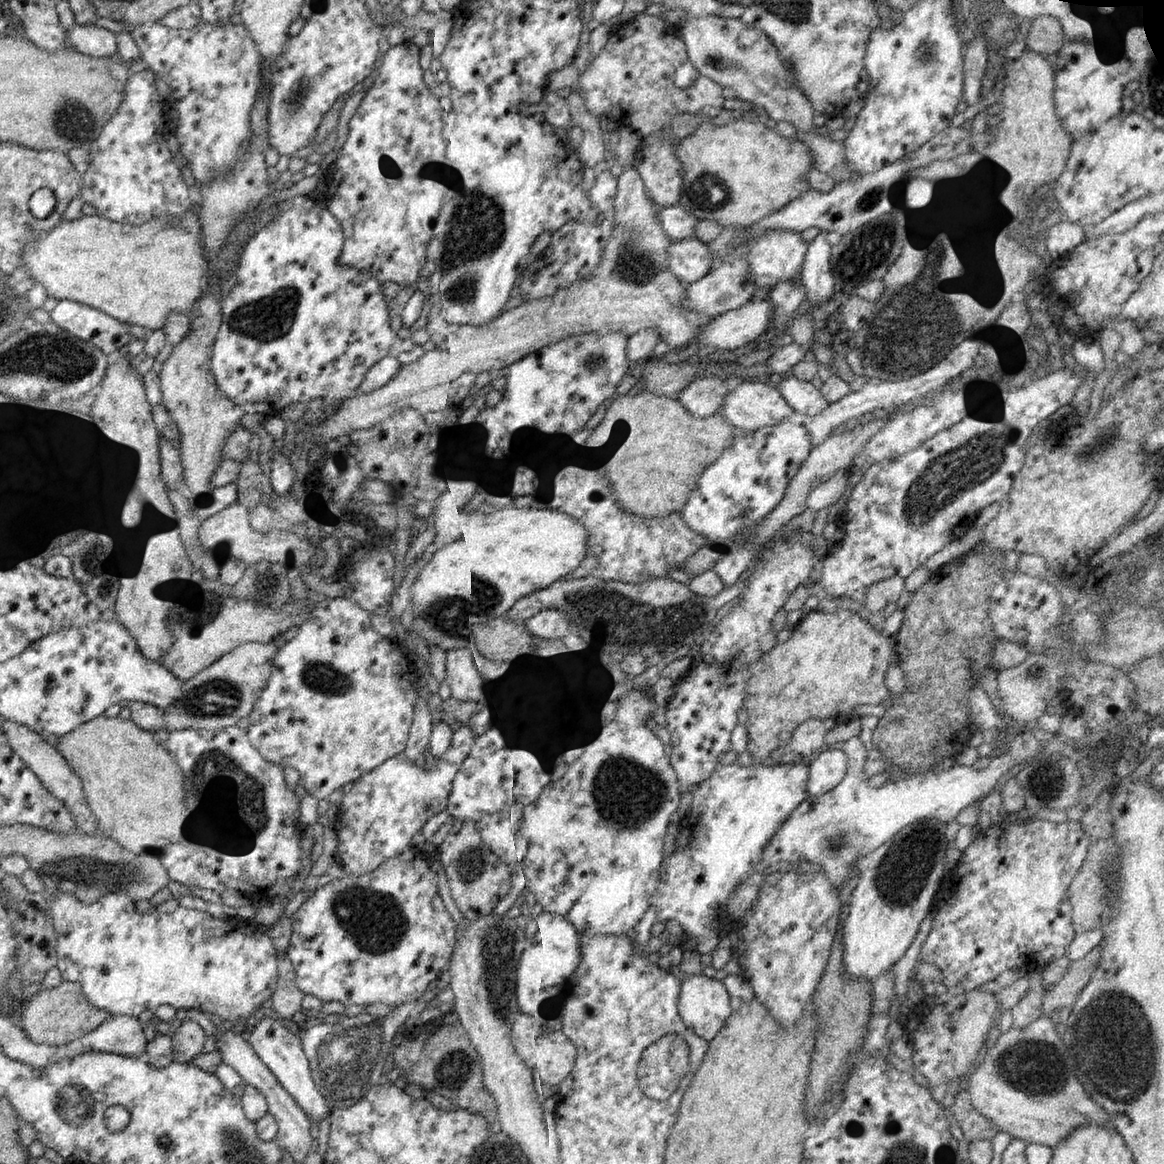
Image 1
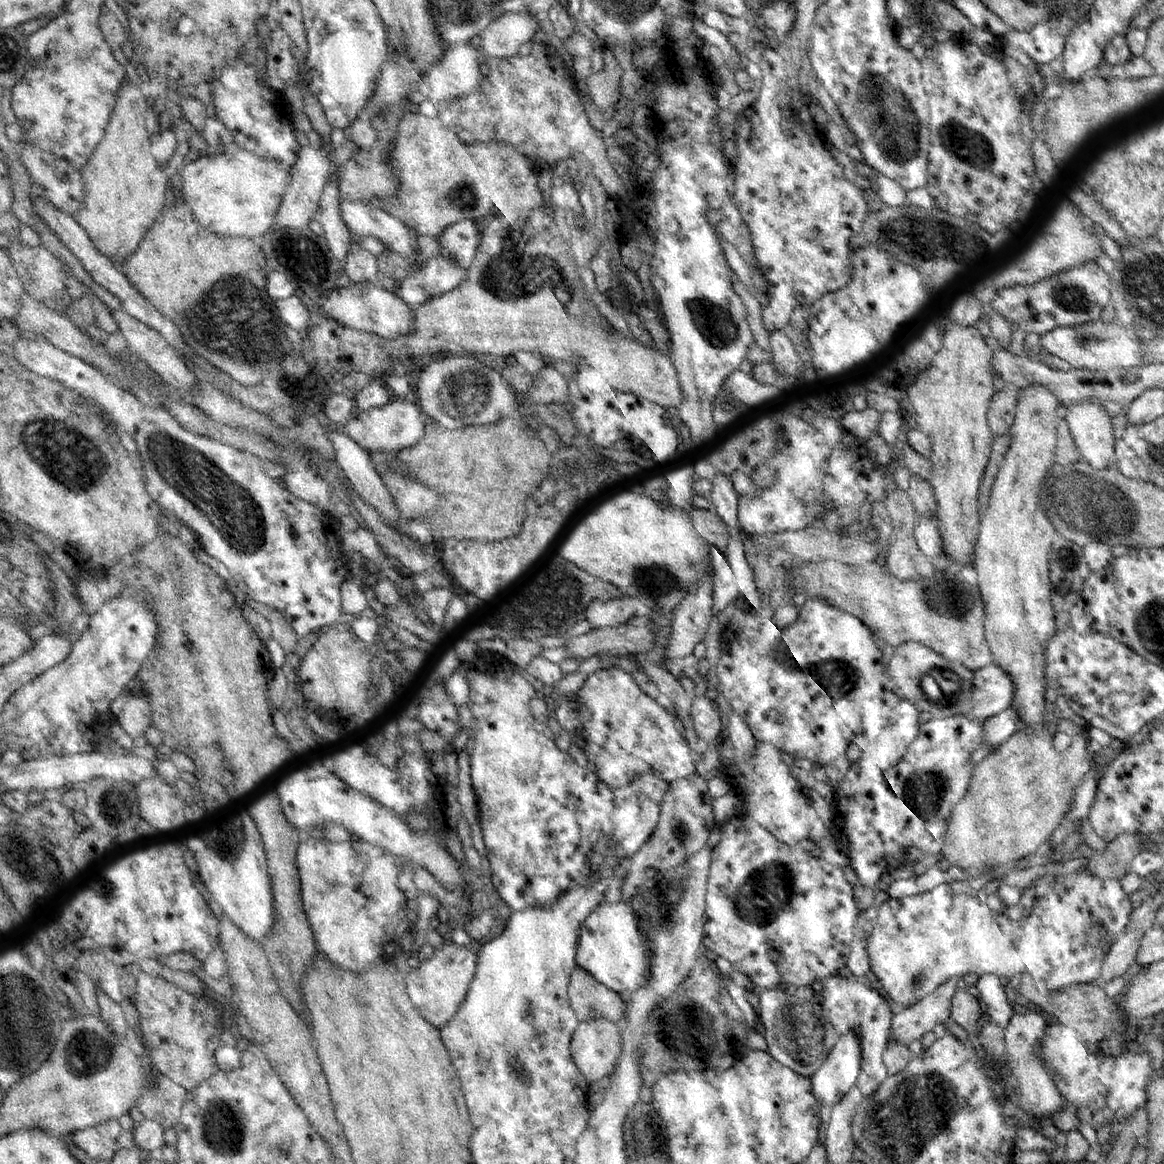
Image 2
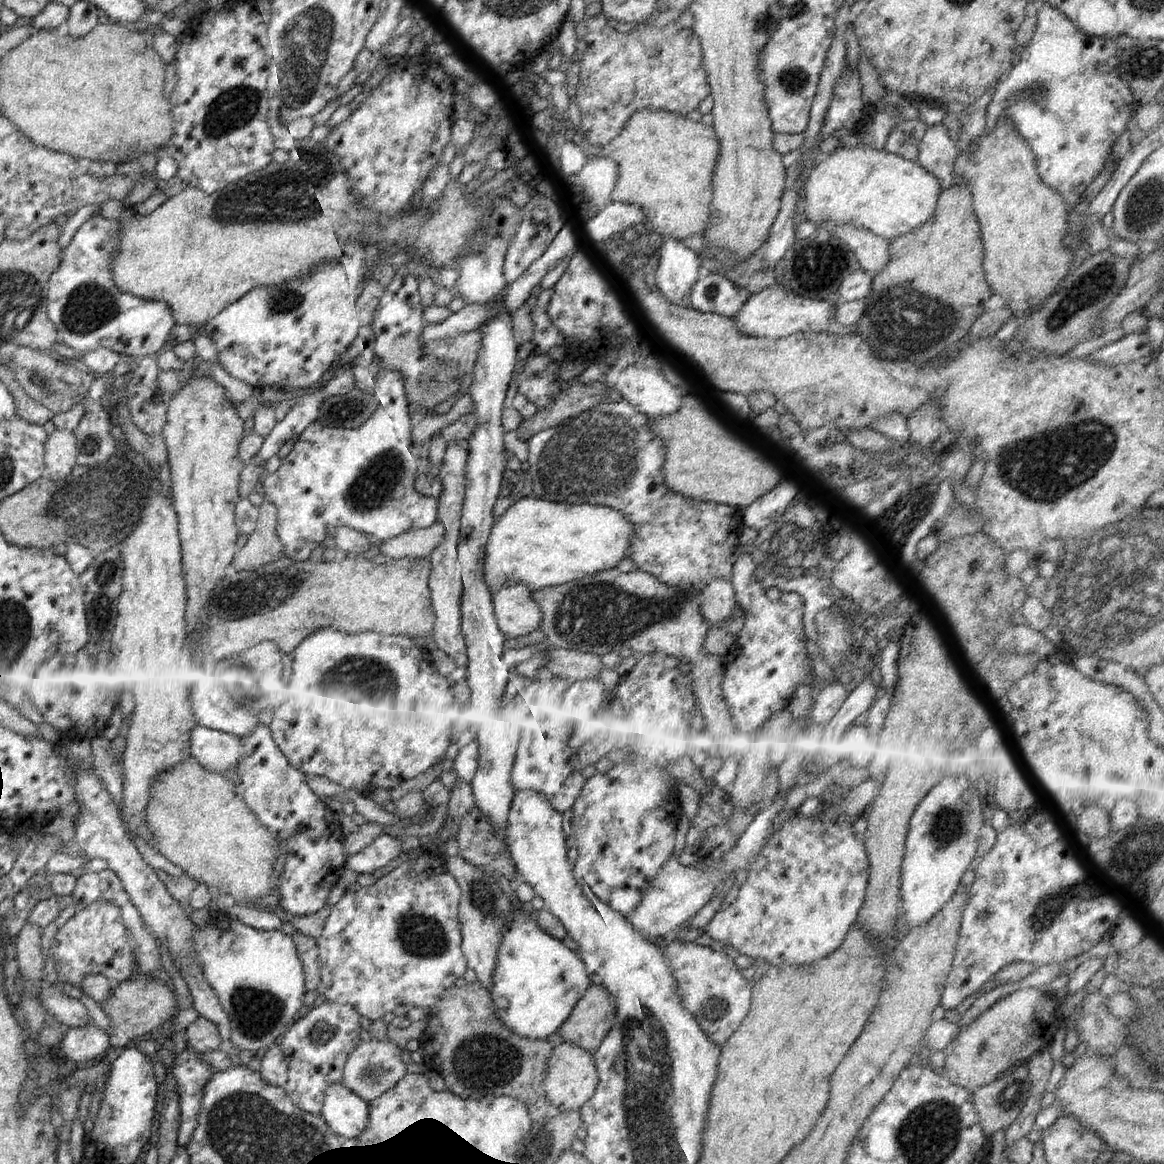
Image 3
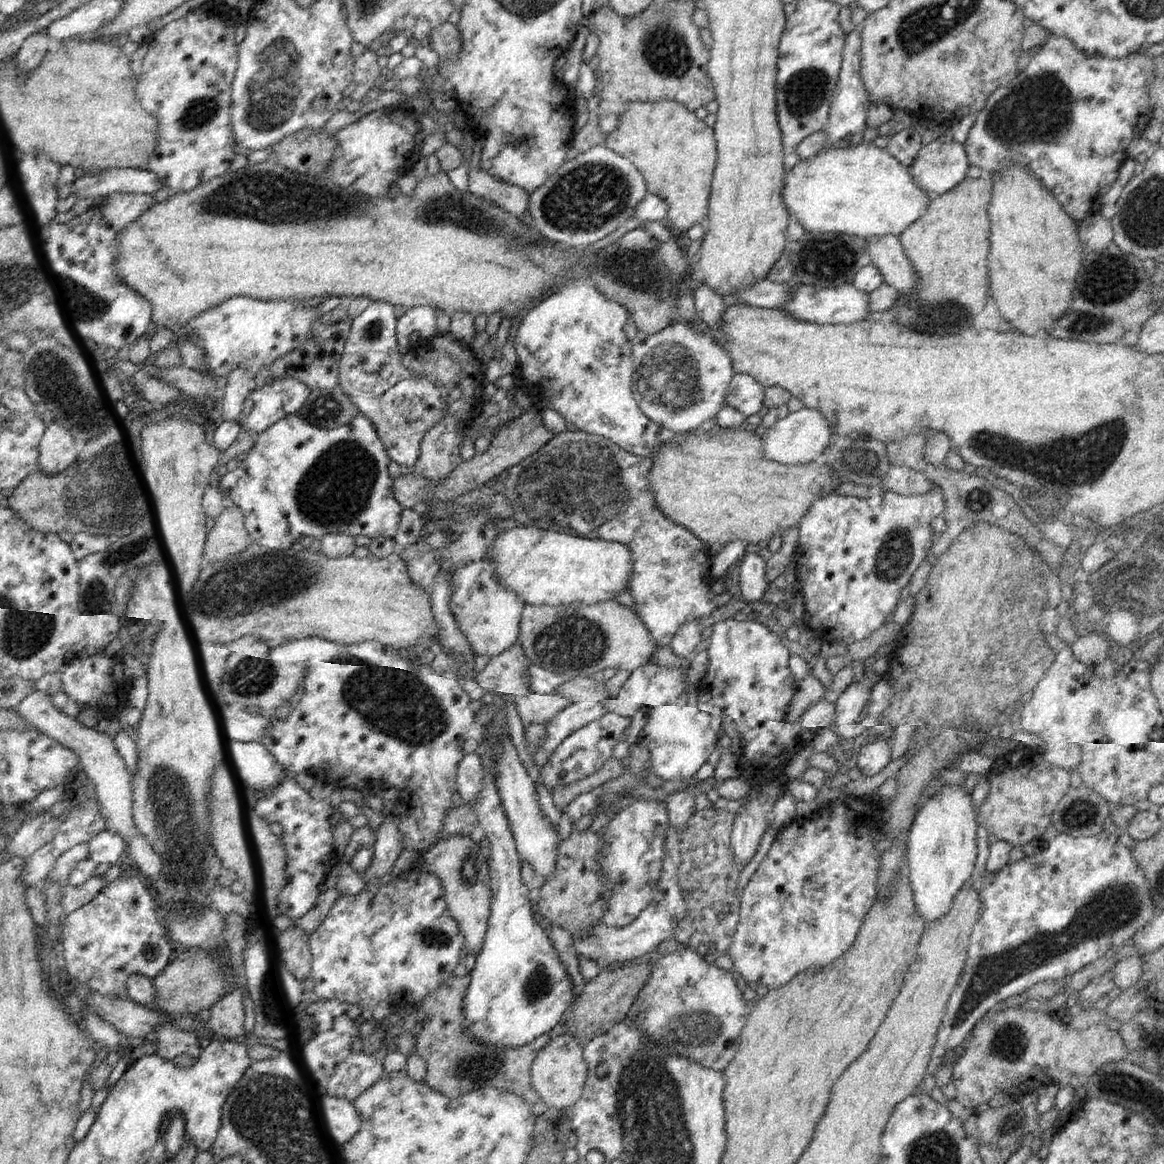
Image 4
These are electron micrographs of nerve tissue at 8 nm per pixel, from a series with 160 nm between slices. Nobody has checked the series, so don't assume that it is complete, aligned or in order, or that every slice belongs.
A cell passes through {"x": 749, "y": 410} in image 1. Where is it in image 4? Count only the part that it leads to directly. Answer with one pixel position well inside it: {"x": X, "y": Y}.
{"x": 802, "y": 438}

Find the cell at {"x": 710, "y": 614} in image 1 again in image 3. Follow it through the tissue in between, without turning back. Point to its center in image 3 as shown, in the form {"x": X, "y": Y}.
{"x": 606, "y": 612}

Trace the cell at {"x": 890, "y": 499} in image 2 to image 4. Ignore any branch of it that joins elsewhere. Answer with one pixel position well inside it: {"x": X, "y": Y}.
{"x": 228, "y": 537}

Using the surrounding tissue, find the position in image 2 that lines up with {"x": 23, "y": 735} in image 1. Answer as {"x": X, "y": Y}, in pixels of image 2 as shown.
{"x": 1147, "y": 731}

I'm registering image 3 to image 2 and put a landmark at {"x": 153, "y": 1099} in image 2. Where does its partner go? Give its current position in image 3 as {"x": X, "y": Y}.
{"x": 1005, "y": 1110}

